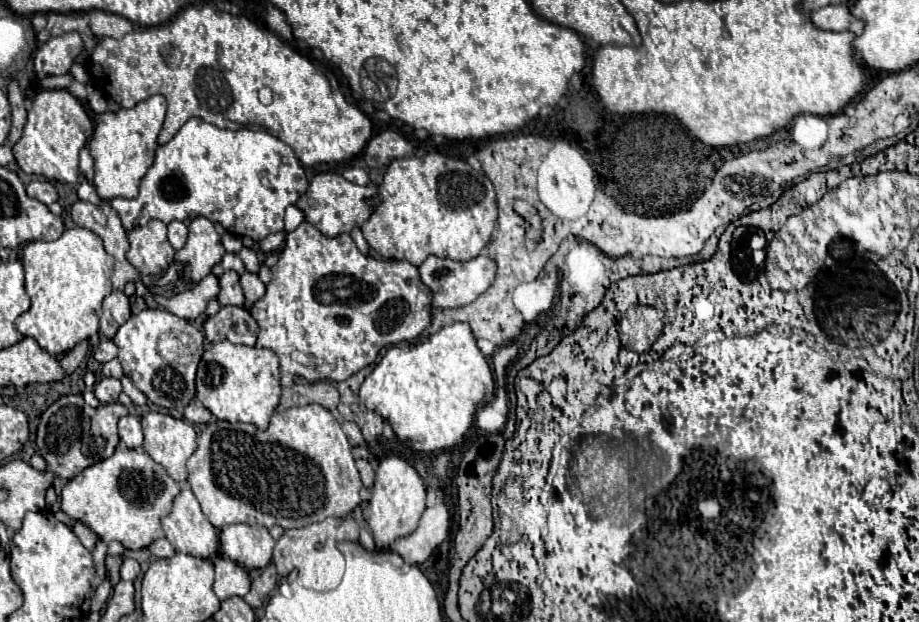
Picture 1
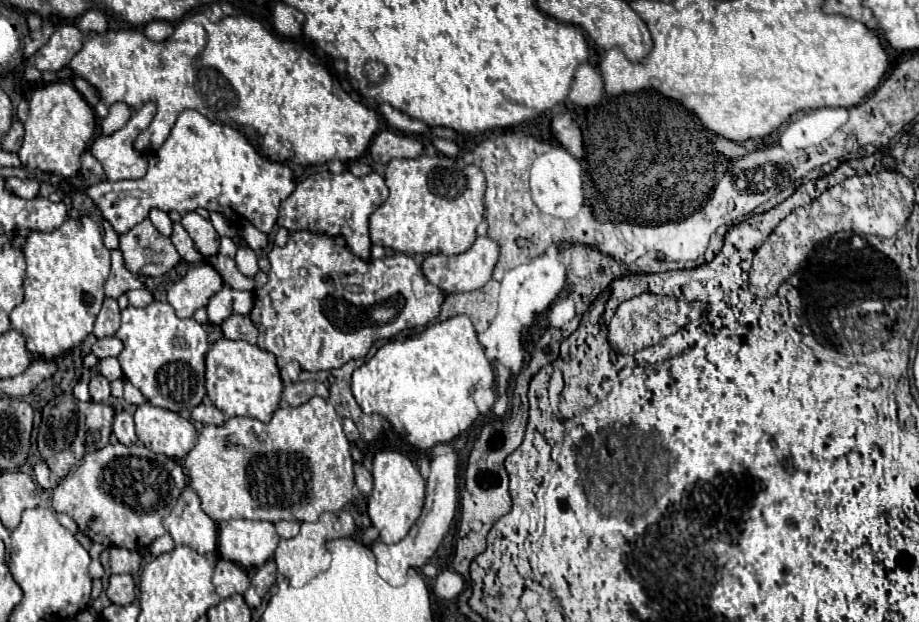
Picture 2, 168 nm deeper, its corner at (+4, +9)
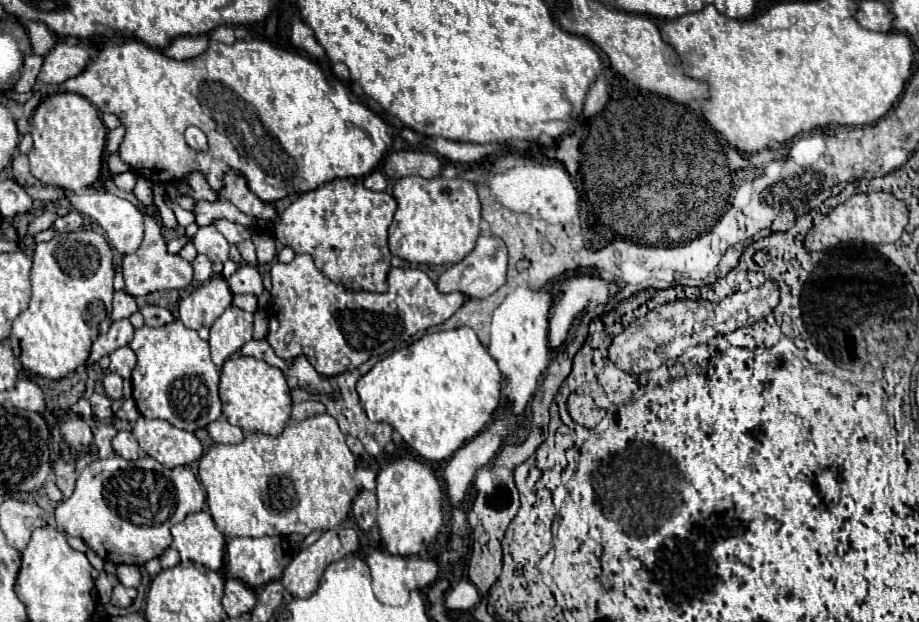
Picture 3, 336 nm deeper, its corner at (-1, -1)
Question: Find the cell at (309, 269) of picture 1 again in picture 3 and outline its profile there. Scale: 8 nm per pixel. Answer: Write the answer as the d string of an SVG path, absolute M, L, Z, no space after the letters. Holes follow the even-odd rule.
M297 255L291 263L275 263L271 267L271 317L269 317L269 335L267 341L275 349L275 353L287 361L293 361L297 355L305 355L317 373L335 377L345 371L357 369L373 355L387 355L399 347L403 347L415 333L425 331L429 327L441 325L447 321L463 303L463 293L439 293L437 285L427 277L421 269L399 267L389 273L389 291L387 293L367 293L357 291L351 293L341 285L327 279L313 263L311 255Z

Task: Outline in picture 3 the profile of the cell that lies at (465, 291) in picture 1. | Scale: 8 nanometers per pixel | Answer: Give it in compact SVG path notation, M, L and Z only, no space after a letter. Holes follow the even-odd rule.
M479 235L477 247L459 263L451 265L437 281L437 287L441 293L453 293L461 291L465 297L489 297L493 295L501 285L505 285L505 275L507 275L507 245L499 237L487 237Z

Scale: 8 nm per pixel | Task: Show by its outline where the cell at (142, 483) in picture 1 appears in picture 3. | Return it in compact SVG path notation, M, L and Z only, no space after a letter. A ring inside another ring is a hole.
M119 455L91 463L77 479L77 487L69 499L57 503L55 521L57 529L69 537L81 537L103 561L117 565L143 565L159 557L171 545L171 525L183 521L193 511L203 511L207 493L197 481L195 473L187 467L167 469L151 457L127 461Z

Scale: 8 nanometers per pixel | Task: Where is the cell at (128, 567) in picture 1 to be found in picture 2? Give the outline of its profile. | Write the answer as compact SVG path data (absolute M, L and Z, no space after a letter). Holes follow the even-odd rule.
M112 547L112 573L138 573L140 569L140 555L138 551Z

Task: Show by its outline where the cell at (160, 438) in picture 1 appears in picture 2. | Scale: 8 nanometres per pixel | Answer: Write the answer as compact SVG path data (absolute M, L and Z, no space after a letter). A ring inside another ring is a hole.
M144 403L134 413L138 439L154 453L184 459L196 443L194 425L180 413Z

